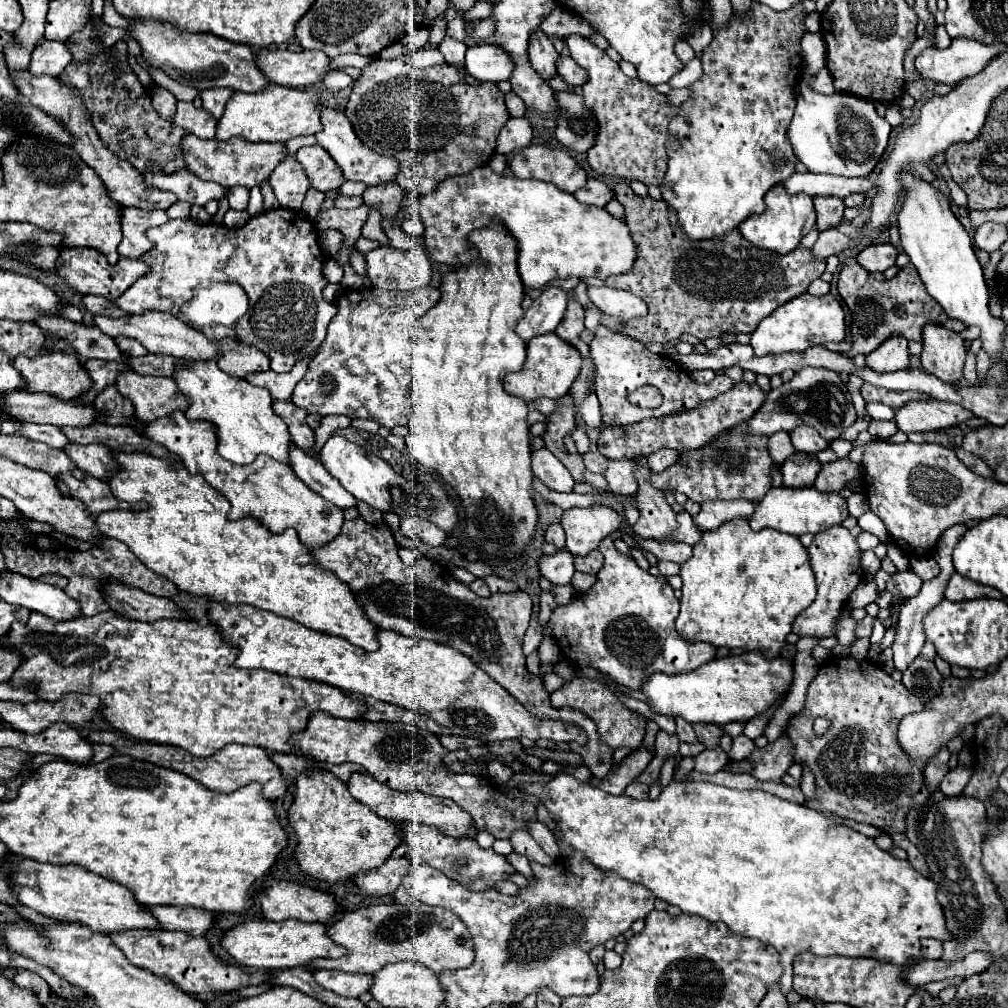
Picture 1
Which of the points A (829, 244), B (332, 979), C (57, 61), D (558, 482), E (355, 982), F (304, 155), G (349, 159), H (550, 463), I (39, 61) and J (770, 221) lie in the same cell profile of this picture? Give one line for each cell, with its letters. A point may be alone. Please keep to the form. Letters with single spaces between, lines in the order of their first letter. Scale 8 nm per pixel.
A
B E
C I
D H
F
G
J

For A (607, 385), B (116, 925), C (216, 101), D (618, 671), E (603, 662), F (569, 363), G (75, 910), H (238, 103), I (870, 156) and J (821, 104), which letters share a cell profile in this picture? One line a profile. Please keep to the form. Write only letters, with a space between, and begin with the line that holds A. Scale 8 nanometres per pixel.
A
B G
C
D E
F
H
I J

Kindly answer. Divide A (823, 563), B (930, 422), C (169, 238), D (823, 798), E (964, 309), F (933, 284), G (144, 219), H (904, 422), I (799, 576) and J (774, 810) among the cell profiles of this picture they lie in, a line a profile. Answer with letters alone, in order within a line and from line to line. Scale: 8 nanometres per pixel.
A
B H
C
D
E F
G
I
J

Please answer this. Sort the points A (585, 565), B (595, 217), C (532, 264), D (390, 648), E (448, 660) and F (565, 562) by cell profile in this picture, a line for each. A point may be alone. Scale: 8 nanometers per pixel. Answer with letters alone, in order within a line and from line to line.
A
B C
D E
F

